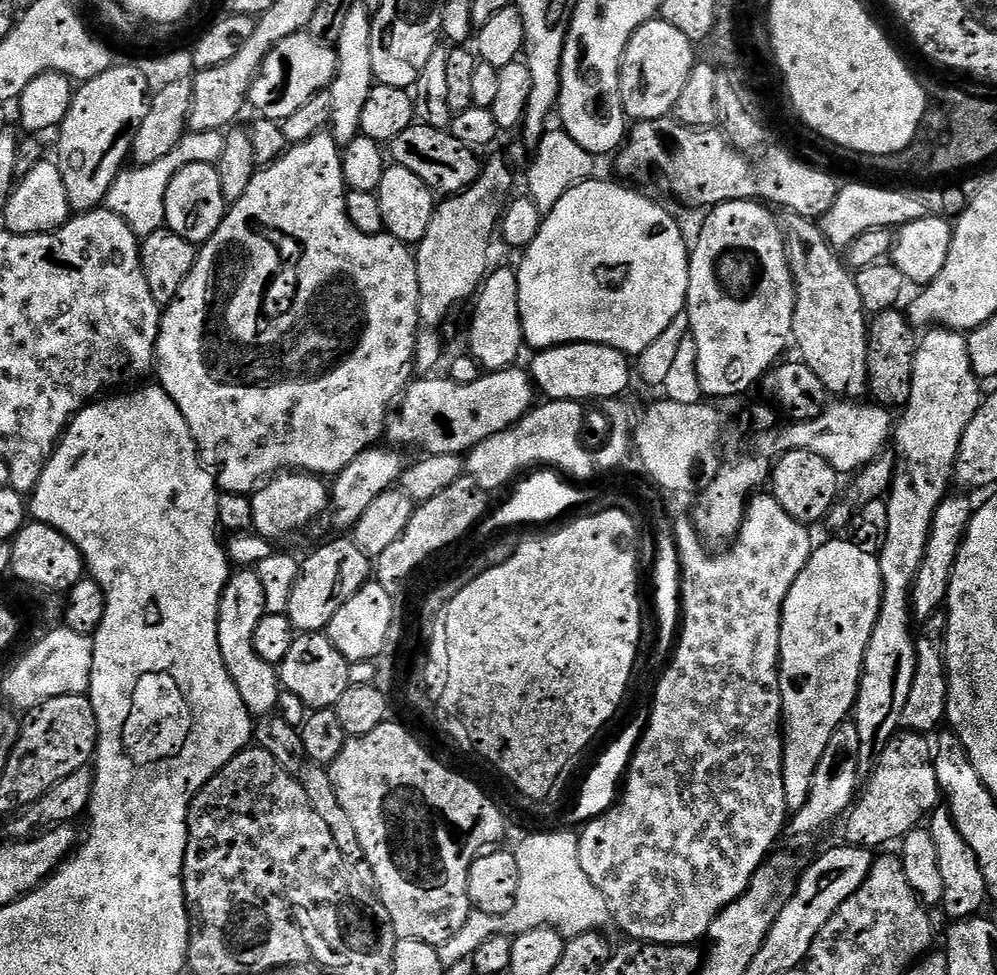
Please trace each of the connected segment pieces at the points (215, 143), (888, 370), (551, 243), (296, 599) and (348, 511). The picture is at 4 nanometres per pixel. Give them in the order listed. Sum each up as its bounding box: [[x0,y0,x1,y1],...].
[[103,131,224,238],[868,307,918,410],[515,179,690,358],[286,539,373,633],[330,446,410,534]]

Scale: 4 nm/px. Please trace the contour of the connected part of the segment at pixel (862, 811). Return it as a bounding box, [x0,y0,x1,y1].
[844,730,942,850]

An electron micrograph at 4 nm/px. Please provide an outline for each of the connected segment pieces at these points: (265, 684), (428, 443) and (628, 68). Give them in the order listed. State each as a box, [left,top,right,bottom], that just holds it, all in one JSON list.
[[218,570,282,718],[386,366,534,456],[620,18,698,121]]

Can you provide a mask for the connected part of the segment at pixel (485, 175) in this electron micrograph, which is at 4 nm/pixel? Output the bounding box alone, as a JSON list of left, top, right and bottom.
[414,160,512,374]

